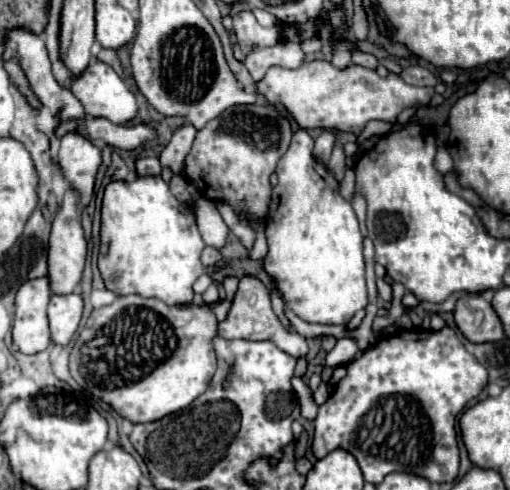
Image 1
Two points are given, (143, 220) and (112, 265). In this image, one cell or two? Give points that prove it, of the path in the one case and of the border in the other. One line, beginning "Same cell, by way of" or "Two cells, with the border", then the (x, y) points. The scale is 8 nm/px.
Same cell, by way of (113, 261)

